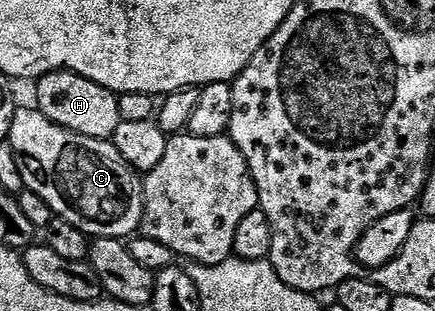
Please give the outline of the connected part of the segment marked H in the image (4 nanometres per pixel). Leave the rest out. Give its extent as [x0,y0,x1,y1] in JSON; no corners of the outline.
[36,70,122,139]

